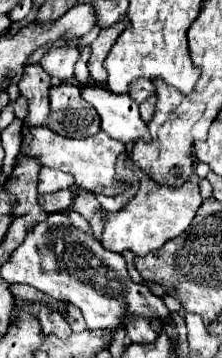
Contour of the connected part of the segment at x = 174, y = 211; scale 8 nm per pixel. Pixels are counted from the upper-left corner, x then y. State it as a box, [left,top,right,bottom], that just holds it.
[100,142,202,255]

